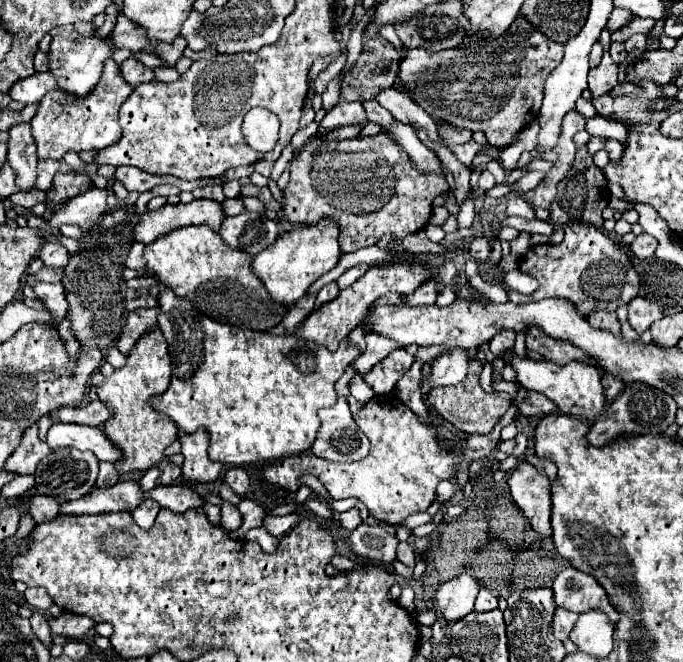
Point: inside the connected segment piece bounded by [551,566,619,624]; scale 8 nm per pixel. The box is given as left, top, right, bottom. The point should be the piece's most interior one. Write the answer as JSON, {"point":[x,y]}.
{"point":[576,591]}

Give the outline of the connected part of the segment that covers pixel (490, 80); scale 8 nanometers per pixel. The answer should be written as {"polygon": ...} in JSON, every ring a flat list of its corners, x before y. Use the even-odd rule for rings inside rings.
{"polygon":[[517,14,501,40,483,38,441,52,409,50,399,64,397,80,433,120,451,128,467,128,467,120,473,120,473,130,483,130,489,144,505,148,513,134,535,118,535,108,541,110,545,76,561,64,563,48,563,44,545,38,539,28,533,28,525,16]]}

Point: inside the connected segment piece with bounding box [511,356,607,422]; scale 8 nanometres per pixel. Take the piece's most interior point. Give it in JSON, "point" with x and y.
{"point":[576,388]}

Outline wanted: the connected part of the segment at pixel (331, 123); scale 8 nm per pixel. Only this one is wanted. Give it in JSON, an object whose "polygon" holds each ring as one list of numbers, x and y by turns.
{"polygon":[[339,102,333,110,329,110,321,122,321,126,325,130,335,130,341,126,349,126,349,124,367,124,367,116,365,116,365,108,363,104,353,104,353,102]]}

